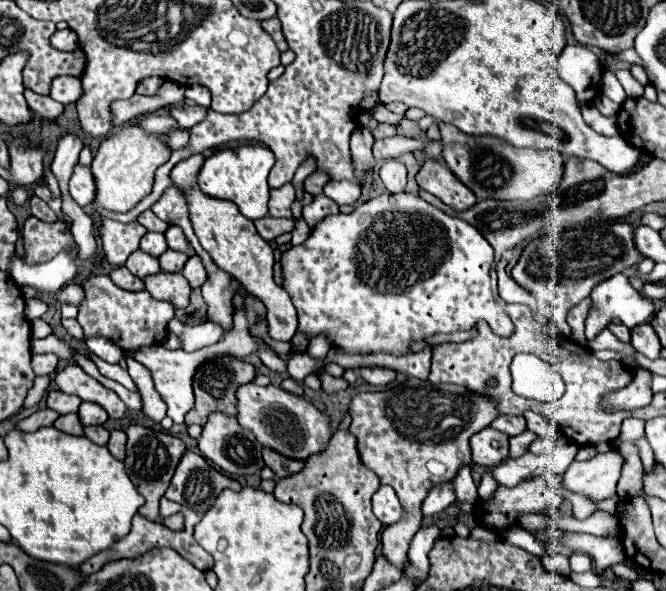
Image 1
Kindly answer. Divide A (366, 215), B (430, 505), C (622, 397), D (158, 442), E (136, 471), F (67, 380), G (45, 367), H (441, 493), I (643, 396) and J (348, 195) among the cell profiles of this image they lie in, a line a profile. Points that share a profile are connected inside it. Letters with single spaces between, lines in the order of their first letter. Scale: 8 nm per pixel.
A
B H
C I
D E
F
G
J

